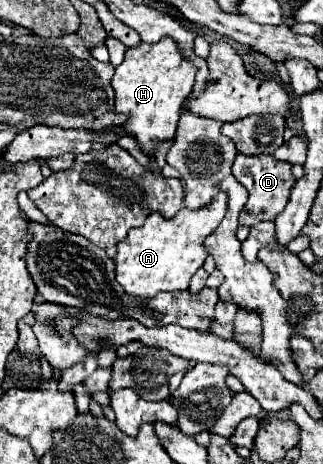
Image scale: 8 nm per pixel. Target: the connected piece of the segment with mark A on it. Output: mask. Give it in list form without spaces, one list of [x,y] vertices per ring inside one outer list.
[[[218,193],[214,197],[214,201],[210,201],[204,209],[180,209],[174,217],[166,219],[160,211],[148,215],[148,219],[144,221],[142,227],[138,229],[130,229],[126,239],[118,245],[118,255],[116,255],[116,281],[124,287],[126,293],[150,299],[160,291],[180,291],[180,289],[188,289],[188,283],[192,279],[192,275],[202,267],[204,259],[208,257],[208,251],[204,249],[204,239],[218,227],[218,223],[222,221],[224,213],[228,207],[228,195],[226,193]]]

